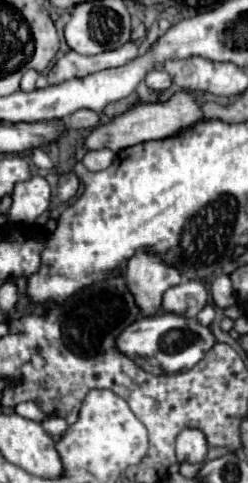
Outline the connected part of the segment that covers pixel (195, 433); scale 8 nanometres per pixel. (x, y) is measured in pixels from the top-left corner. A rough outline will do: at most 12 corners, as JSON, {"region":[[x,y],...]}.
{"region":[[199,430],[177,436],[177,460],[199,464],[207,442]]}

